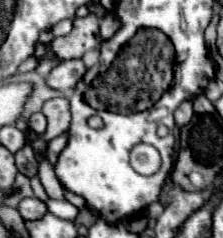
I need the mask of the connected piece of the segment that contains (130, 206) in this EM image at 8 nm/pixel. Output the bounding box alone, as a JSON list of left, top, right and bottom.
[55,80,175,222]

